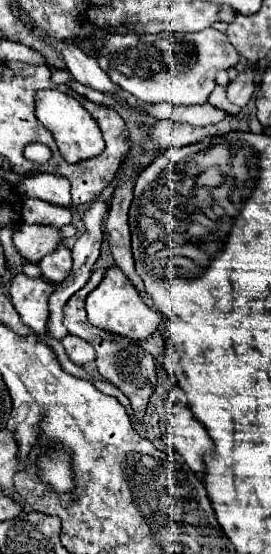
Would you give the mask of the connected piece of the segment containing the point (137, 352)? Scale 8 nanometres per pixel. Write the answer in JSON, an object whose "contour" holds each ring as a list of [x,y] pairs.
{"contour":[[[102,269],[94,271],[90,275],[88,283],[76,295],[72,295],[72,299],[68,299],[68,303],[64,305],[64,327],[72,335],[88,341],[96,349],[96,367],[98,367],[100,375],[106,381],[114,383],[130,399],[132,407],[136,409],[136,415],[142,417],[144,409],[148,405],[148,399],[150,399],[150,395],[154,393],[154,387],[156,387],[156,371],[154,371],[154,359],[152,359],[152,355],[146,353],[136,341],[122,339],[122,337],[112,335],[108,331],[100,331],[98,327],[92,327],[92,323],[88,323],[88,319],[80,317],[80,315],[86,315],[86,311],[84,311],[84,299],[86,299],[86,295],[96,287],[96,283],[100,283],[102,277],[104,277]]]}

